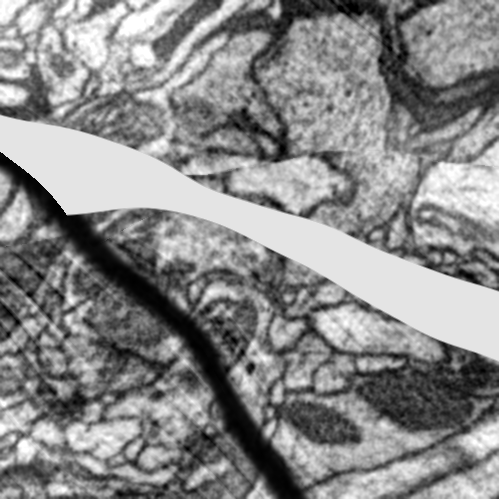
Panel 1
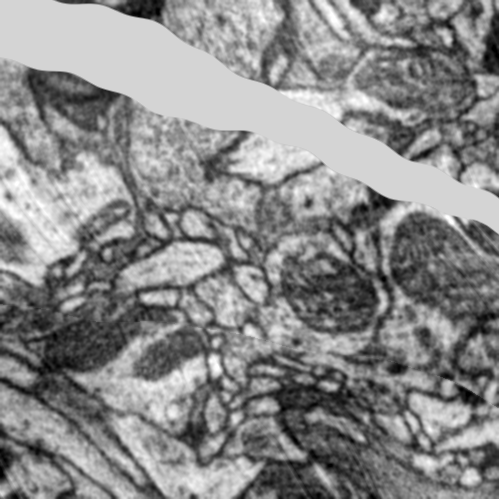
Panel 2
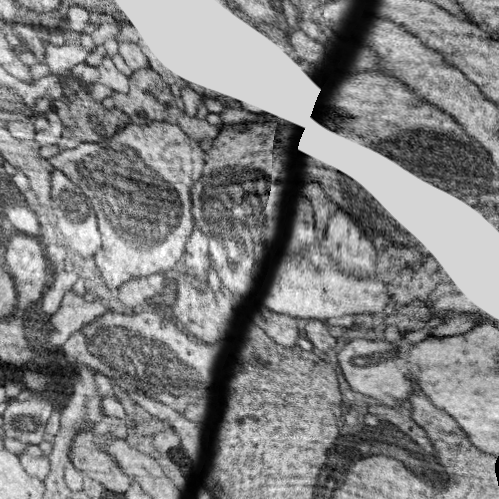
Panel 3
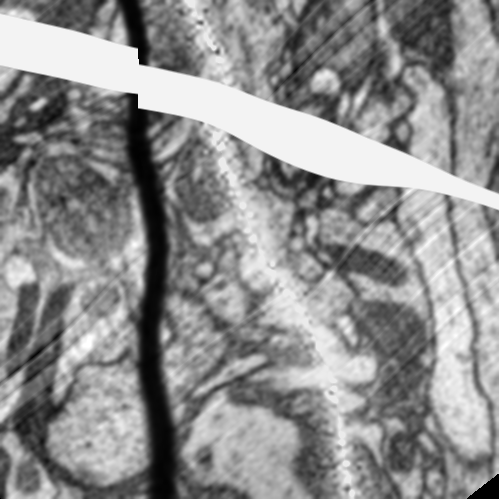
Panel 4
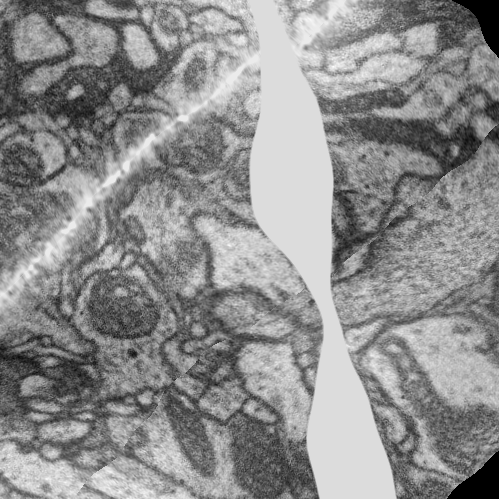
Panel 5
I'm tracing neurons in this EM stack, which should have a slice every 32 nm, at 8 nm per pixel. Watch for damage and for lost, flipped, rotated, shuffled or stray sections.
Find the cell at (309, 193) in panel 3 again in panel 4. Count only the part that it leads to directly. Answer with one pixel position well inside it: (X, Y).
(334, 295)

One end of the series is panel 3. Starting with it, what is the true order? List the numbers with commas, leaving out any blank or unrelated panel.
3, 2, 1, 5, 4

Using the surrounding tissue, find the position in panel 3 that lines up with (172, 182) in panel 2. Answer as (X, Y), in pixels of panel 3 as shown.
(295, 367)

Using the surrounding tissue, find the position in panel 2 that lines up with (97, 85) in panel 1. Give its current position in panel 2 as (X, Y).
(437, 35)

